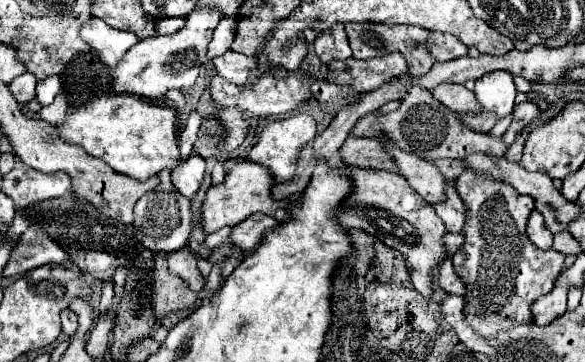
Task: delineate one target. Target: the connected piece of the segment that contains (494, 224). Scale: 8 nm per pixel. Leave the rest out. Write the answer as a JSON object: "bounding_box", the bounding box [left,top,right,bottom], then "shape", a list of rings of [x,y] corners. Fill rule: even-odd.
{"bounding_box":[452,171,564,339],"shape":[[[464,171],[454,181],[454,187],[466,205],[466,223],[462,229],[464,245],[452,257],[454,271],[466,285],[466,323],[484,339],[506,331],[506,327],[516,327],[516,323],[532,323],[532,303],[552,291],[564,265],[564,253],[538,249],[526,235],[534,199],[520,195],[508,183],[472,171]]]}

